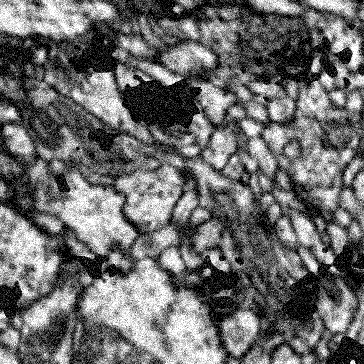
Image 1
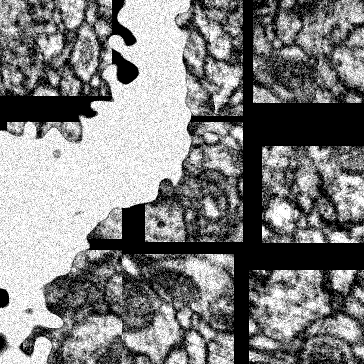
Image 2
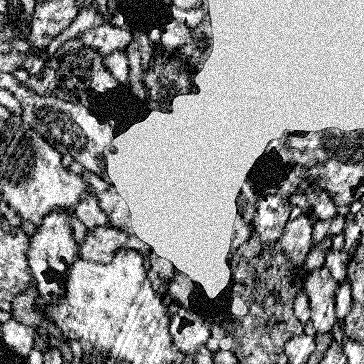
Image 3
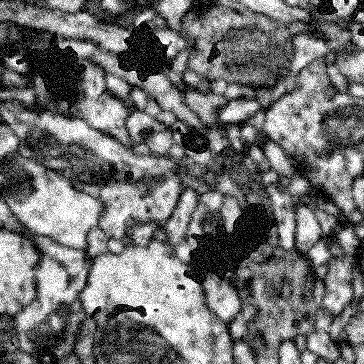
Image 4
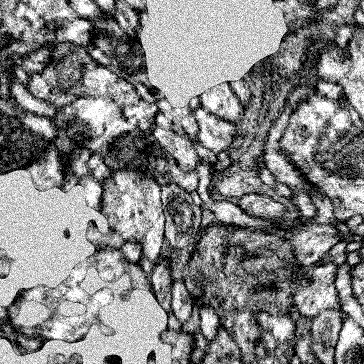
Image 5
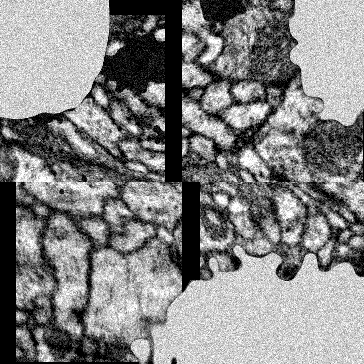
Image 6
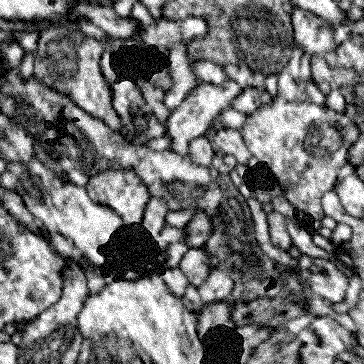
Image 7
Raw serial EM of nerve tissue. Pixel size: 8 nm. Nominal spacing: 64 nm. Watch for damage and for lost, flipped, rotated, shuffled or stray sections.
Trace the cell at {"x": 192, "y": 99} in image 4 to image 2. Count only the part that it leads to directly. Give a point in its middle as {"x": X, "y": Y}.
{"x": 347, "y": 12}

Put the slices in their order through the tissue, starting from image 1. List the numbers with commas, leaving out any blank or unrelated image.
1, 7, 4, 6, 3, 2, 5

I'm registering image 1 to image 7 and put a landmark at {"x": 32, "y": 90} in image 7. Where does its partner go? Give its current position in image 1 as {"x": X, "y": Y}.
{"x": 44, "y": 98}

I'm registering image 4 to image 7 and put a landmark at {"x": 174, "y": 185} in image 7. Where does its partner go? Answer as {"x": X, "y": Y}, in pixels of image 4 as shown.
{"x": 202, "y": 171}

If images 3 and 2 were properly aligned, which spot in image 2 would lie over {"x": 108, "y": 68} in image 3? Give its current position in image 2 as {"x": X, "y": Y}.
{"x": 363, "y": 361}

